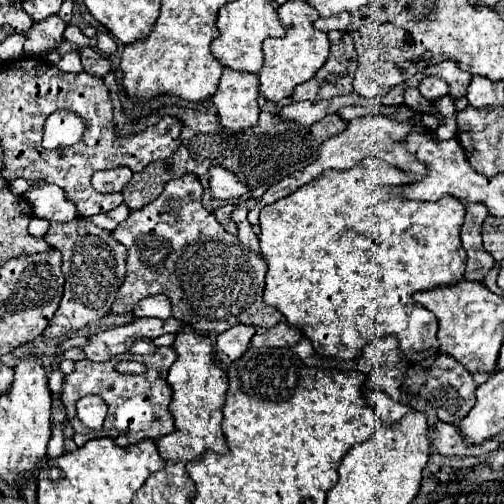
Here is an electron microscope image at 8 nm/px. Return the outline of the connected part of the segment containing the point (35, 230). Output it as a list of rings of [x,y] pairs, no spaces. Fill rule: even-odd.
[[[32,216],[32,218],[30,218],[30,224],[28,224],[28,232],[30,232],[32,236],[42,238],[42,236],[46,234],[48,226],[50,226],[48,220],[42,220],[42,218],[38,218],[38,216]]]

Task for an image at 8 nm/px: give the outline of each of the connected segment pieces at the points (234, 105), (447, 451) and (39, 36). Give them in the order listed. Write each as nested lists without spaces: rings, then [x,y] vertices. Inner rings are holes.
[[[224,68],[218,90],[214,94],[214,106],[222,126],[230,132],[256,126],[260,116],[258,74]]]
[[[440,420],[428,428],[428,440],[430,450],[442,456],[476,456],[500,448],[500,442],[496,440],[488,440],[482,448],[466,448],[466,444],[462,444],[462,438],[458,436],[458,428]]]
[[[50,16],[42,22],[36,22],[24,44],[24,54],[26,56],[44,56],[62,38],[64,28],[66,28],[66,24],[58,16]]]

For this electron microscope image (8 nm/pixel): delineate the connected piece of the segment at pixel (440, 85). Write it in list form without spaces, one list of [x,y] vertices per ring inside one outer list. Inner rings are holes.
[[[424,76],[424,78],[420,80],[420,88],[418,88],[418,90],[422,92],[424,98],[434,100],[434,98],[440,98],[440,96],[448,94],[448,84],[446,84],[444,80],[440,80],[440,78]]]

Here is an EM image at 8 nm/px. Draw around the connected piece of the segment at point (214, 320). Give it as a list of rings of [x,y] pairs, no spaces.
[[[184,174],[170,180],[154,202],[140,210],[132,210],[130,216],[122,224],[118,224],[112,236],[128,248],[128,272],[112,304],[112,314],[134,312],[136,304],[142,298],[164,294],[172,302],[172,316],[178,320],[186,320],[186,324],[190,324],[198,332],[220,334],[222,330],[236,324],[270,328],[282,320],[282,314],[262,300],[264,276],[268,270],[266,260],[262,256],[256,256],[254,252],[246,252],[238,238],[226,232],[212,212],[202,208],[202,184],[194,174]]]

